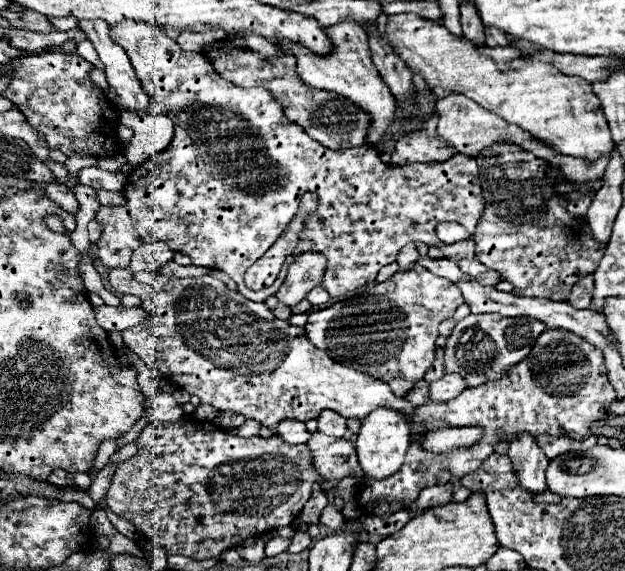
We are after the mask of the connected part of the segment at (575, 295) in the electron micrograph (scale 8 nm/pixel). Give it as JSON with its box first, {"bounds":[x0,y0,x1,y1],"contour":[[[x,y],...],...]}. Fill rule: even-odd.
{"bounds":[567,276,593,310],"contour":[[[585,276],[581,278],[569,292],[569,298],[567,302],[579,310],[583,308],[589,308],[591,306],[591,294],[593,294],[593,278],[591,276]]]}

